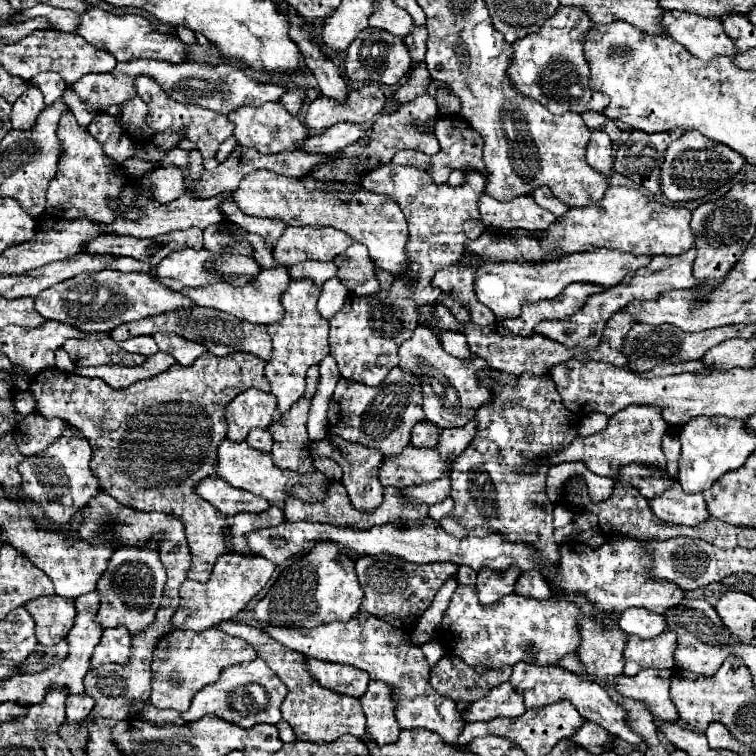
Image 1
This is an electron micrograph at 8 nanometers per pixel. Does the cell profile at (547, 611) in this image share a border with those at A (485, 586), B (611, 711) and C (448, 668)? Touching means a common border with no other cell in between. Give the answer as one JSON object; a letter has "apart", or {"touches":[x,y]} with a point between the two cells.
{"A":{"touches":[491,603]},"B":{"touches":[534,664]},"C":{"touches":[500,667]}}

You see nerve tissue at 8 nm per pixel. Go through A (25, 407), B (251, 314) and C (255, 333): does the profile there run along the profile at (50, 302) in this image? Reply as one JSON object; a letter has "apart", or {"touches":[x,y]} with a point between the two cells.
{"A":"apart","B":{"touches":[178,291]},"C":{"touches":[174,309]}}

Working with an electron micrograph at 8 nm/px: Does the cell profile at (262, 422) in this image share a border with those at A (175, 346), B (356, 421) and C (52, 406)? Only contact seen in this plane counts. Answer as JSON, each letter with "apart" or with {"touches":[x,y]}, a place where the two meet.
{"A":"apart","B":"apart","C":{"touches":[234,397]}}

